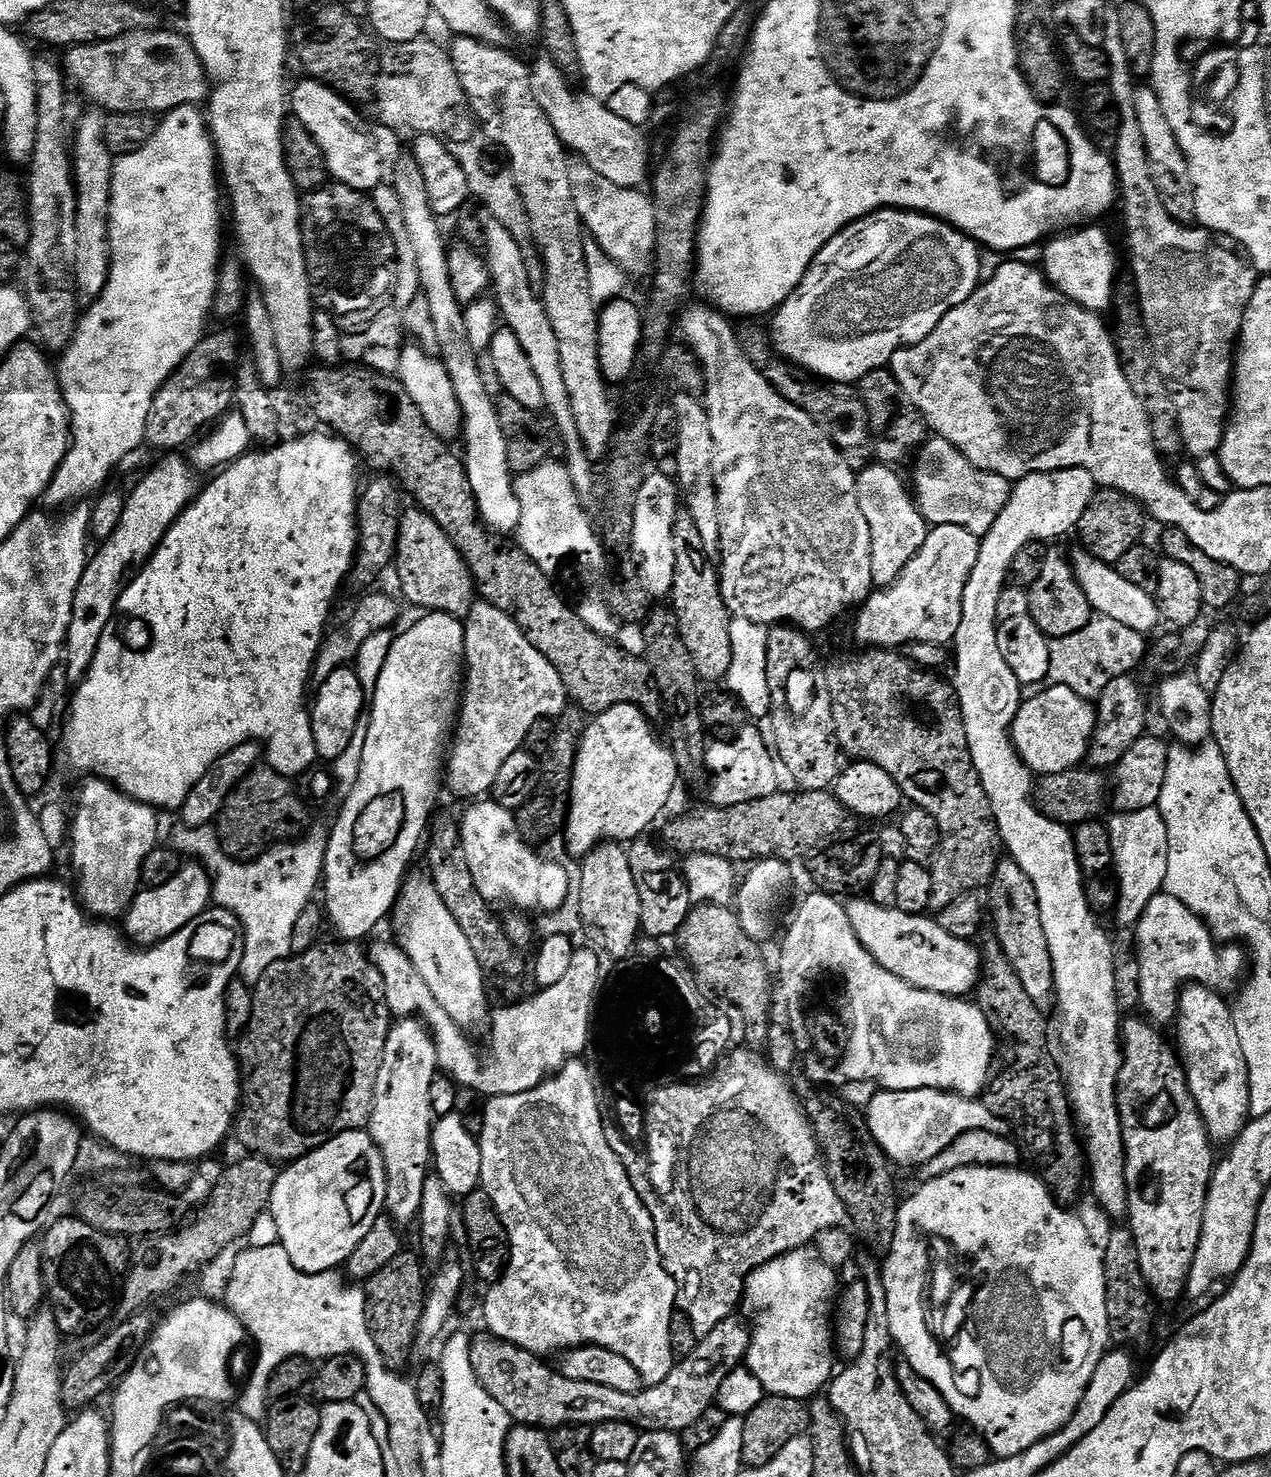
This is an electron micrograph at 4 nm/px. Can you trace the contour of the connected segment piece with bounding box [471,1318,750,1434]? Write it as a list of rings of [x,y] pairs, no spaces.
[[[729,1318],[716,1325],[712,1333],[697,1343],[694,1351],[673,1366],[662,1382],[649,1384],[638,1392],[613,1390],[610,1386],[598,1386],[598,1382],[570,1378],[563,1371],[555,1372],[544,1361],[547,1359],[537,1353],[491,1334],[483,1334],[471,1341],[472,1365],[476,1377],[484,1383],[484,1389],[506,1409],[513,1421],[524,1426],[553,1430],[563,1424],[595,1426],[617,1420],[630,1422],[645,1433],[683,1434],[702,1418],[702,1414],[706,1414],[708,1408],[713,1407],[722,1382],[726,1382],[726,1374],[745,1363],[750,1328],[736,1319]]]

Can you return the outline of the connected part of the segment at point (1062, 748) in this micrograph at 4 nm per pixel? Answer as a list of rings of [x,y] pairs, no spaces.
[[[1052,684],[1040,691],[1044,690],[1021,703],[1011,730],[1017,751],[1033,773],[1041,777],[1081,767],[1098,725],[1098,712],[1091,699],[1080,696],[1065,684]]]

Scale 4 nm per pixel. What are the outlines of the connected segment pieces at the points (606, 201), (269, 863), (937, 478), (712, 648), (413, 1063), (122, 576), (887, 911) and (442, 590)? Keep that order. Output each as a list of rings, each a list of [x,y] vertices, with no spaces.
[[[584,162],[572,173],[576,189],[576,205],[580,217],[601,249],[617,265],[636,272],[649,271],[658,252],[658,223],[656,206],[651,195],[639,188],[623,188],[599,172],[591,163]]]
[[[179,827],[172,832],[171,847],[185,857],[207,865],[214,877],[215,903],[220,903],[221,909],[229,908],[244,923],[244,960],[240,963],[239,975],[255,986],[274,962],[293,955],[292,939],[298,918],[308,904],[313,903],[315,896],[312,895],[322,884],[329,837],[325,833],[323,836],[320,832],[309,831],[291,842],[277,844],[249,859],[252,860],[249,864],[243,864],[240,860],[231,860],[220,849],[221,841],[215,827]]]
[[[929,439],[918,452],[920,461],[916,464],[914,492],[920,512],[929,525],[962,526],[983,538],[1007,506],[1014,491],[1013,485],[999,473],[971,464],[964,451],[956,448],[951,441],[935,439]]]
[[[687,514],[681,515],[676,522],[676,585],[670,594],[671,603],[678,618],[681,620],[681,633],[685,638],[686,646],[694,656],[699,673],[705,681],[720,680],[729,675],[732,671],[732,642],[731,630],[734,619],[733,613],[728,613],[730,609],[729,601],[724,598],[724,591],[720,589],[722,579],[721,573],[712,568],[696,568],[699,566],[699,558],[704,550],[704,536],[700,533],[700,528],[691,520]]]
[[[416,1018],[401,1019],[393,1027],[388,1036],[388,1052],[396,1052],[396,1061],[392,1064],[392,1073],[386,1076],[388,1089],[385,1092],[383,1089],[376,1109],[372,1111],[370,1133],[379,1144],[388,1167],[387,1215],[397,1225],[415,1225],[430,1184],[428,1168],[430,1172],[434,1164],[432,1087],[441,1071],[440,1055],[436,1049],[436,1037]]]
[[[168,454],[157,468],[152,468],[140,480],[140,485],[127,497],[125,513],[118,528],[110,538],[103,541],[91,553],[88,565],[84,567],[82,578],[72,607],[72,621],[66,641],[66,664],[76,675],[83,677],[92,665],[94,654],[102,642],[106,626],[118,615],[120,597],[132,582],[132,577],[147,564],[149,558],[160,547],[174,522],[184,513],[184,509],[196,499],[202,488],[197,469],[180,454]]]
[[[871,898],[847,901],[846,907],[856,937],[860,939],[869,954],[892,974],[898,974],[898,978],[922,990],[930,990],[947,996],[964,998],[975,993],[982,979],[982,952],[981,949],[979,952],[975,948],[975,943],[952,936],[946,930],[942,930],[942,926],[935,919],[927,920],[929,918],[927,915],[915,916],[909,912],[902,912],[895,906],[883,908],[881,904],[875,904]]]
[[[412,506],[400,520],[400,547],[396,550],[394,572],[400,575],[400,588],[412,604],[433,612],[449,612],[463,617],[478,596],[478,585],[468,563],[433,516]]]

